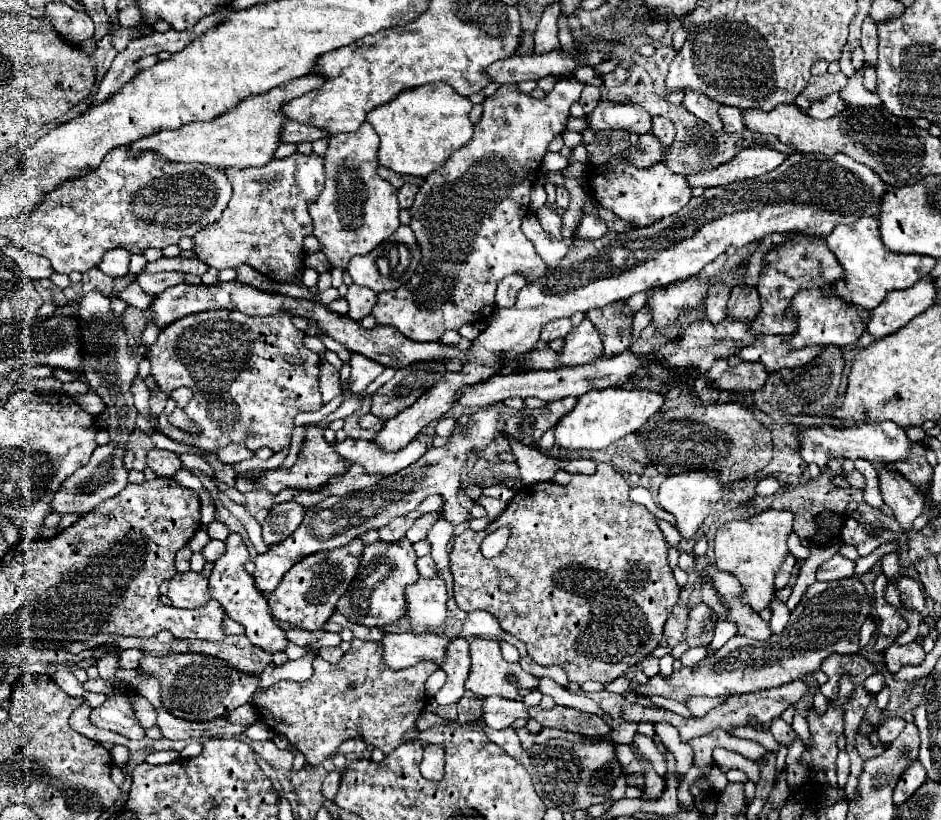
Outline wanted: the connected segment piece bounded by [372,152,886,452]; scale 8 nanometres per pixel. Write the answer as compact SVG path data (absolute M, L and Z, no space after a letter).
M796 152L796 154L788 156L774 172L768 172L768 174L752 178L752 180L740 180L740 182L732 182L726 186L706 188L700 198L692 198L686 208L682 208L674 216L658 220L658 224L652 224L650 228L628 230L622 234L608 232L598 242L578 244L580 258L566 256L560 266L548 268L538 280L528 282L520 290L518 300L512 308L496 308L492 312L492 316L488 318L488 328L474 340L474 344L464 360L464 370L460 374L450 372L450 380L446 380L446 384L438 384L438 388L430 388L430 392L422 394L410 408L402 410L398 416L386 420L384 426L376 432L372 442L384 452L398 452L398 450L406 448L424 426L428 426L432 420L442 418L442 414L452 408L454 392L458 388L464 388L466 384L482 382L482 380L486 380L486 376L496 374L500 368L502 354L508 354L514 358L514 356L534 350L542 328L558 318L570 318L576 312L586 314L592 308L604 308L618 300L630 298L638 292L644 292L644 290L652 288L654 284L670 284L674 280L690 278L690 276L698 274L716 256L726 252L730 246L742 248L754 240L762 240L764 236L768 236L772 232L780 232L780 234L802 232L808 236L828 236L832 232L832 228L838 224L854 224L854 220L858 220L862 216L876 216L884 190L886 190L884 182L868 166L856 162L854 158L850 158L846 154L834 154L830 158L830 156L822 156L822 154Z

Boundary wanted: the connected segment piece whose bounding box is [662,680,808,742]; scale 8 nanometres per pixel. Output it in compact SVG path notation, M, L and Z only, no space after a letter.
M796 680L796 682L790 682L790 684L784 684L782 688L770 688L770 690L762 690L762 692L754 692L754 694L742 694L742 696L730 696L728 700L724 700L720 706L716 706L714 710L710 710L706 716L702 718L694 718L694 720L688 720L688 718L682 718L682 716L664 710L664 720L680 730L680 740L688 742L695 737L704 736L704 734L710 734L714 728L724 728L724 730L730 730L732 726L744 726L746 720L750 716L762 720L762 724L768 724L770 720L778 718L790 704L796 704L804 694L806 694L806 684L802 680Z

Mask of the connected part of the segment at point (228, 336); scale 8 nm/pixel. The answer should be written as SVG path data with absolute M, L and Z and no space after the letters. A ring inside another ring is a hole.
M218 310L186 316L166 326L166 330L160 332L158 340L148 350L148 356L152 360L150 374L154 376L158 388L168 396L166 408L160 414L160 432L176 442L198 446L206 452L218 452L230 442L242 442L250 450L268 446L274 452L278 452L290 444L294 416L298 412L314 412L322 408L322 394L318 386L320 356L304 348L302 344L304 332L294 328L288 312L280 312L274 316L246 316L238 312L236 316L238 316L236 320L232 318L228 322L222 318ZM286 356L300 356L302 364L292 364L286 360ZM182 386L192 390L192 398L186 404L184 412L192 422L200 426L198 436L192 436L188 432L178 432L168 420L170 414L176 410L176 400L172 398L172 392Z

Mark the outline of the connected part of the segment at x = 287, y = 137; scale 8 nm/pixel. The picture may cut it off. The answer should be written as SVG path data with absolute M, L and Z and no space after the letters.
M284 122L282 130L280 130L280 138L282 142L314 142L322 136L328 136L328 132L322 132L320 128L310 128L310 126L304 126L304 124L298 124L298 122Z

